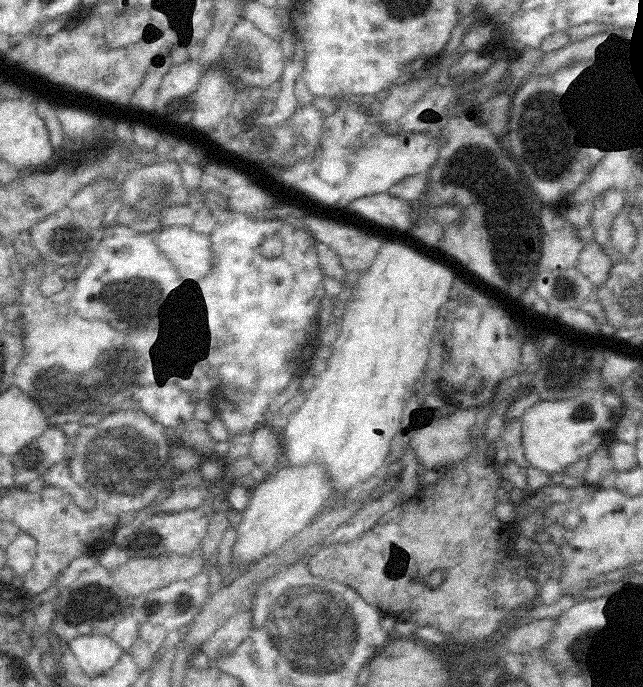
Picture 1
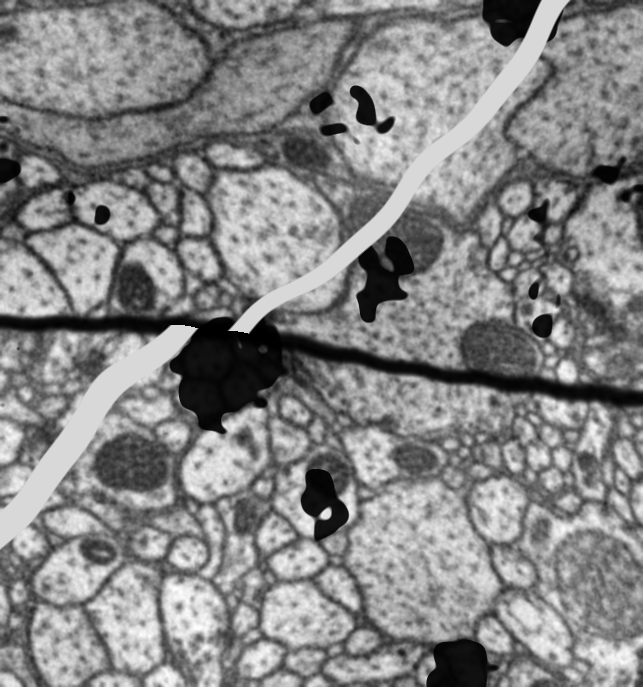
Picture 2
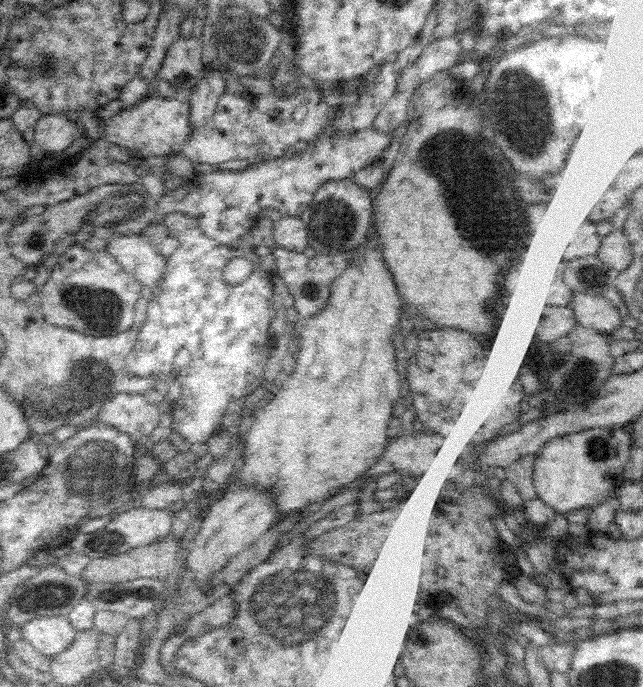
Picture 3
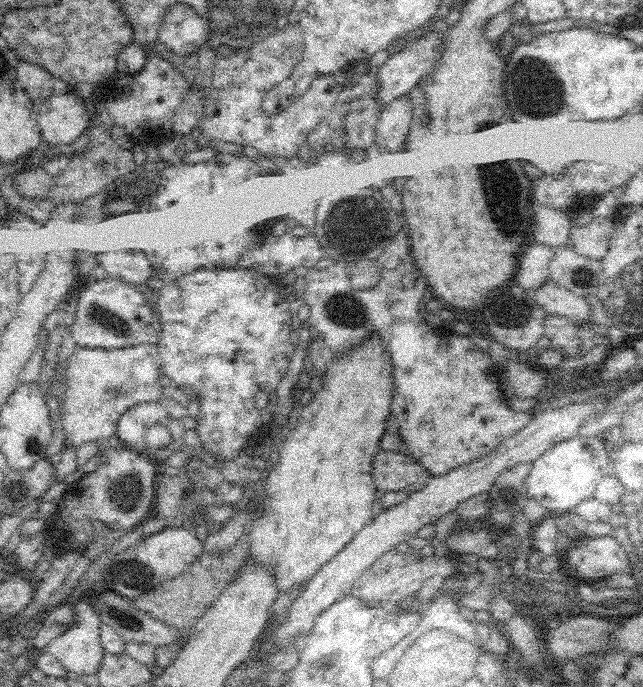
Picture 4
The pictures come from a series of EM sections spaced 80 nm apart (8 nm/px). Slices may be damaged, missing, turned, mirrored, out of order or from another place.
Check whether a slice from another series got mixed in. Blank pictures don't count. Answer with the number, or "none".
2

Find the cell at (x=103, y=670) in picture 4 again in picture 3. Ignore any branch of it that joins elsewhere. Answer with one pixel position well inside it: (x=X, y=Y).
(x=76, y=664)

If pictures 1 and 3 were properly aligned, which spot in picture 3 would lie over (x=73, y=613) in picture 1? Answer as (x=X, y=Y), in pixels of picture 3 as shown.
(x=31, y=602)

